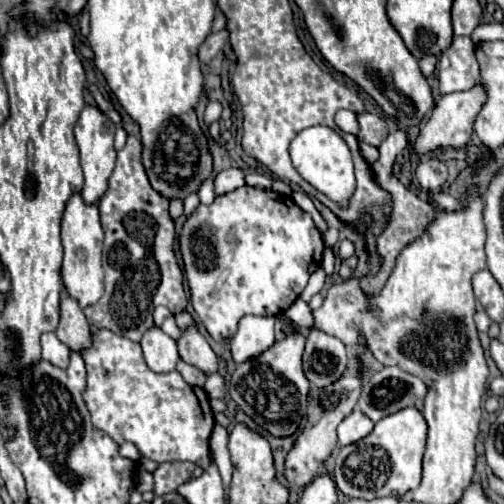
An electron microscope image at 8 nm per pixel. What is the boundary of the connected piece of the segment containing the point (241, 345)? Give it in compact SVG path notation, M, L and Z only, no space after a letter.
M247 315L239 321L237 335L231 337L231 345L229 345L233 353L233 361L237 365L253 357L259 357L275 343L273 323L275 317L255 317L255 315Z

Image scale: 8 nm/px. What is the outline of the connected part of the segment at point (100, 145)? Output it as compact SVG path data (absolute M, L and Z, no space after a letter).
M85 107L77 125L75 125L75 141L81 151L81 167L85 175L85 185L83 185L83 203L95 205L101 201L101 197L107 193L109 177L115 167L117 151L113 149L113 135L115 135L115 125L109 121L97 107Z

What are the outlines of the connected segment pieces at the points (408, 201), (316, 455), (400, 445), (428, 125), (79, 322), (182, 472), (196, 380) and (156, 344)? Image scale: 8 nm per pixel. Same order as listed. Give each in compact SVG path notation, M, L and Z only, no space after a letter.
M395 131L395 133L391 133L391 135L381 143L381 147L379 147L379 161L373 163L373 171L375 171L377 183L379 183L385 191L389 191L391 197L393 197L393 213L391 213L391 219L389 219L387 229L385 229L385 231L379 235L379 239L377 239L377 251L379 251L379 255L381 255L381 259L383 259L383 265L381 265L379 273L367 275L367 277L359 279L359 287L361 287L361 291L363 291L365 295L375 295L375 293L379 293L379 291L383 289L387 277L391 275L391 271L393 271L393 267L395 267L395 259L397 259L397 255L401 253L401 249L405 249L409 243L413 243L415 239L419 239L419 237L423 235L423 231L427 229L427 225L437 217L437 209L433 207L431 201L421 199L419 195L415 195L413 191L409 191L409 189L393 175L393 161L395 161L395 157L397 157L397 153L401 153L405 147L407 147L407 137L405 137L405 133L403 133L403 131Z
M351 357L345 373L341 375L341 379L337 379L329 387L323 387L323 389L313 387L309 391L307 425L305 425L303 433L299 435L295 447L289 451L289 455L285 459L285 479L289 483L293 483L295 487L309 485L315 479L315 475L319 473L319 469L325 465L325 461L331 457L331 453L337 449L337 425L357 405L357 399L359 399L361 387L363 387L361 371L363 371L363 365L361 365L359 357Z
M405 407L393 415L383 417L375 423L373 431L347 447L341 447L337 451L337 463L335 463L335 483L347 497L359 497L359 499L377 499L387 495L403 495L409 489L415 489L421 481L421 457L425 451L427 441L427 423L423 419L423 413L417 407Z
M475 85L469 91L459 91L459 93L443 95L435 103L433 111L429 113L427 121L421 127L421 133L419 133L417 141L415 141L415 153L417 155L431 153L431 151L437 151L441 147L453 147L453 149L465 147L469 143L471 135L473 135L475 117L481 111L481 107L485 105L485 101L487 101L487 93L485 93L485 87L483 85Z
M63 297L61 301L61 321L55 335L75 353L81 353L83 349L91 347L91 327L79 303L71 297Z
M161 463L155 475L155 495L165 495L175 491L179 485L183 485L195 471L197 465L185 463Z
M179 361L177 371L179 371L179 373L183 375L183 379L185 379L189 385L193 385L193 387L203 387L203 383L205 383L205 379L207 379L197 367L193 367L193 365L185 363L185 361Z
M153 327L143 335L141 347L143 347L143 355L151 371L169 373L175 369L179 361L177 343L171 337L167 337L159 327Z

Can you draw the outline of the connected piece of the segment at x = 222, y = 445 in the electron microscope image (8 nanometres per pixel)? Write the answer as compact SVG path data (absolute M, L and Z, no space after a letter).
M215 425L213 433L211 433L211 451L215 457L215 465L219 467L219 473L223 477L225 489L231 483L231 471L233 471L233 465L229 459L229 449L227 449L227 437L229 437L227 429L221 425Z

